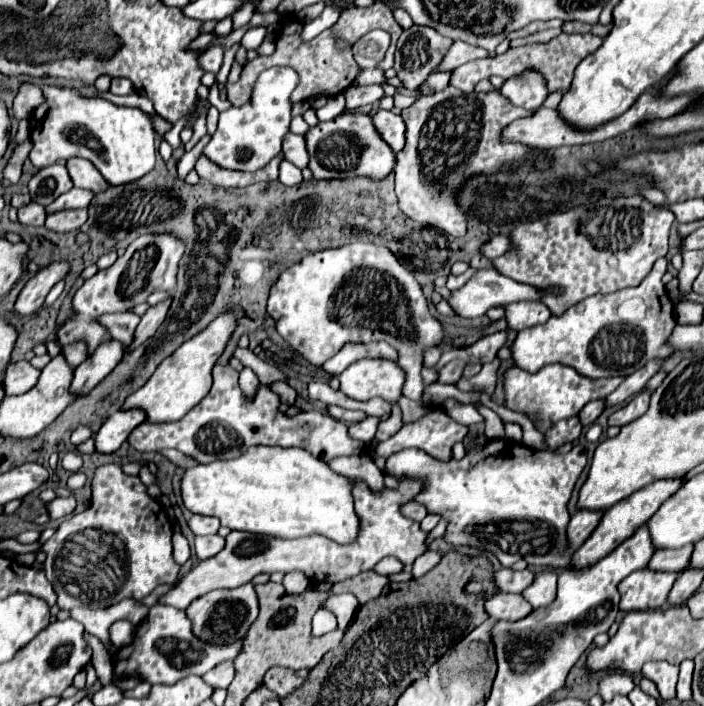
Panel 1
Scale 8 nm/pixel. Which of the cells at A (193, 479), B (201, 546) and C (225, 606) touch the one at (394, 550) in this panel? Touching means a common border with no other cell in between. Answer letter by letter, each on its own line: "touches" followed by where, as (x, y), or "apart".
A: touches (317, 534)
B: touches (217, 552)
C: touches (216, 589)

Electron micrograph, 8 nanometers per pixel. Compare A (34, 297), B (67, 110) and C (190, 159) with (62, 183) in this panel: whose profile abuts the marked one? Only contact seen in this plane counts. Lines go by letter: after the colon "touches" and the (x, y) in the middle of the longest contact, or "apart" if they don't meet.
A: apart
B: touches (50, 165)
C: apart

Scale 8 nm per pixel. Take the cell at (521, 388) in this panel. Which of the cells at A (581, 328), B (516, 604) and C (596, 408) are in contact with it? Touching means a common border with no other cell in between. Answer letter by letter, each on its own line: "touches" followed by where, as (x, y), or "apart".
A: touches (571, 367)
B: apart
C: touches (590, 401)

